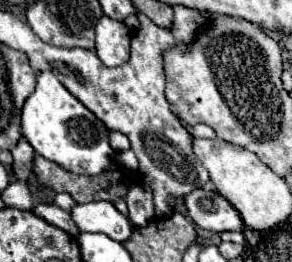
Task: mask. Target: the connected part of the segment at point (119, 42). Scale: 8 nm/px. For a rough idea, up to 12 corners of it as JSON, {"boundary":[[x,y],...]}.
{"boundary":[[101,17],[95,25],[97,57],[107,67],[127,61],[131,31]]}

